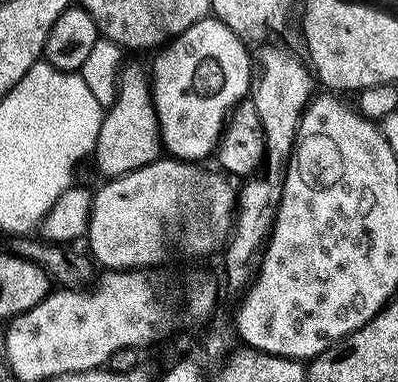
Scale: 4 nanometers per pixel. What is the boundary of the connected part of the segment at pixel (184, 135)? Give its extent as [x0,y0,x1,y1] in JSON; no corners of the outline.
[151,17,251,161]

